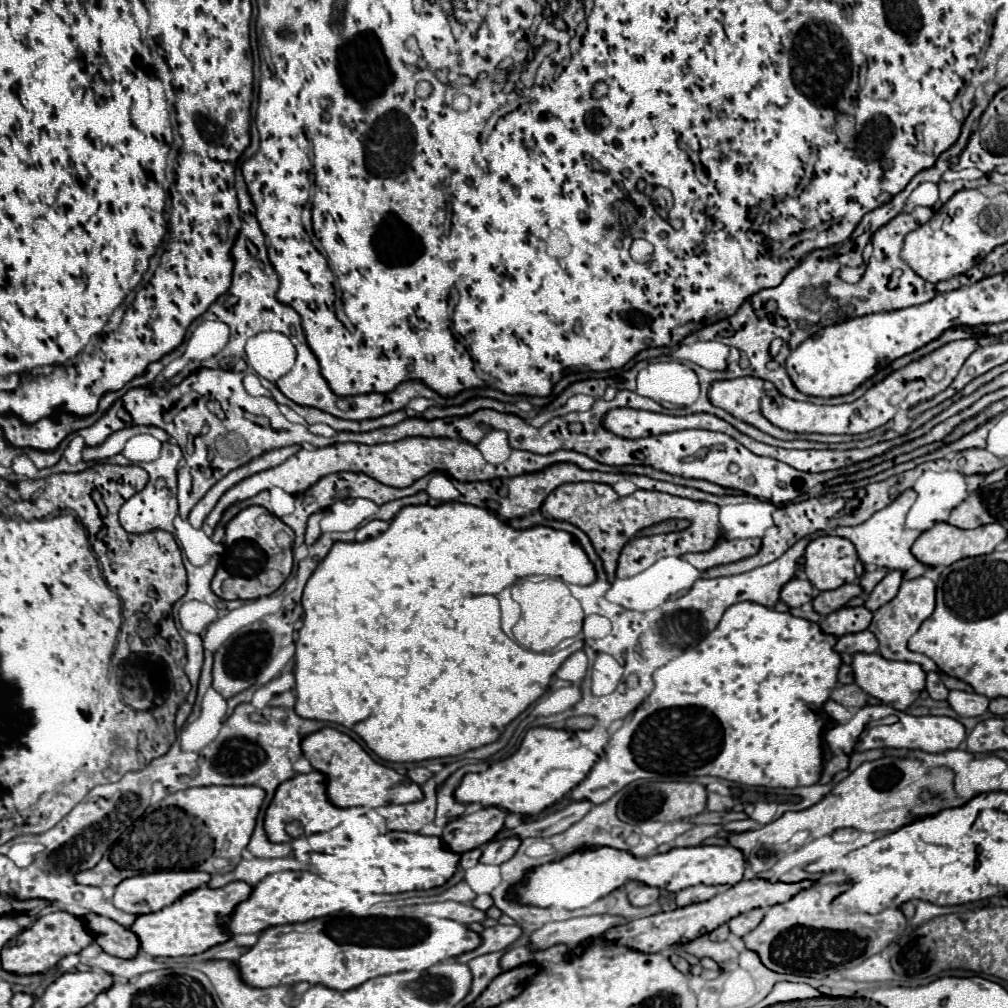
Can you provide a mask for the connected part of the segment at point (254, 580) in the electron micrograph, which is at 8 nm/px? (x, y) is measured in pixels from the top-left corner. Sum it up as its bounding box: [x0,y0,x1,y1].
[212,506,294,600]

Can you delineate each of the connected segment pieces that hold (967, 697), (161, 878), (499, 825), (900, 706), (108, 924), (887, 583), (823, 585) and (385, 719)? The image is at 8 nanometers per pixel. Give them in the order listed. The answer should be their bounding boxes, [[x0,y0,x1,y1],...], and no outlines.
[[948,690,990,716],[112,870,210,916],[444,806,506,854],[852,652,926,710],[82,914,140,960],[866,570,904,612],[804,536,858,592],[294,502,596,762]]

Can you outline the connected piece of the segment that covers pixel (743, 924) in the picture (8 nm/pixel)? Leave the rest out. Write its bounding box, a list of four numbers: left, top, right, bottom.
[730,908,766,936]

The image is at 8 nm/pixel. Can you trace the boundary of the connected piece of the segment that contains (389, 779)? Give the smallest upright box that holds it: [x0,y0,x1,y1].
[302,726,424,808]

